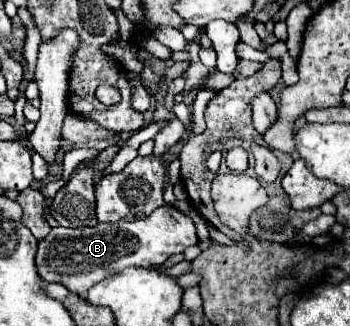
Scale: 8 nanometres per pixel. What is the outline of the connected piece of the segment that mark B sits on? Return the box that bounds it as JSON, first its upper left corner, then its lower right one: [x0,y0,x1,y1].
[36,205,198,293]

